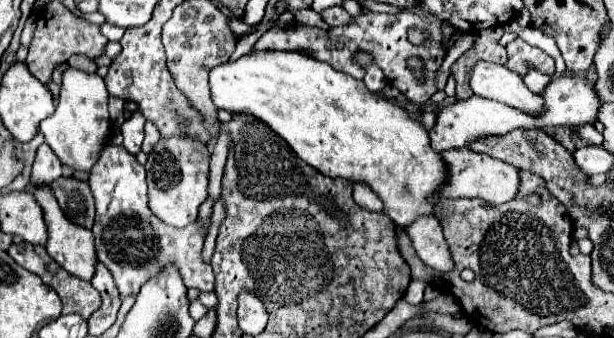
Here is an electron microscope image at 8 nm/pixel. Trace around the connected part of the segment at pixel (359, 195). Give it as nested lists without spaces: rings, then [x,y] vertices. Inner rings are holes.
[[[352,182],[353,199],[361,206],[372,212],[383,212],[384,205],[381,199],[365,183]]]

